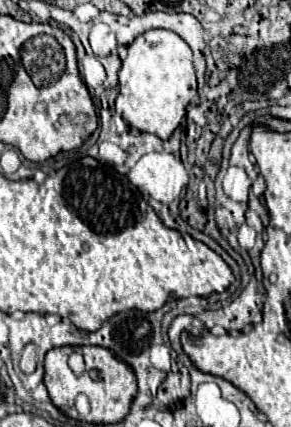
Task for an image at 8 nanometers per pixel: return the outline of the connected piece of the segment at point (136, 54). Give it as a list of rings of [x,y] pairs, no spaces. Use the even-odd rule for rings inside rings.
[[[151,29],[129,45],[129,55],[119,71],[119,95],[115,99],[117,113],[133,127],[169,139],[185,117],[185,107],[197,95],[197,79],[193,53],[189,45],[173,31]]]

